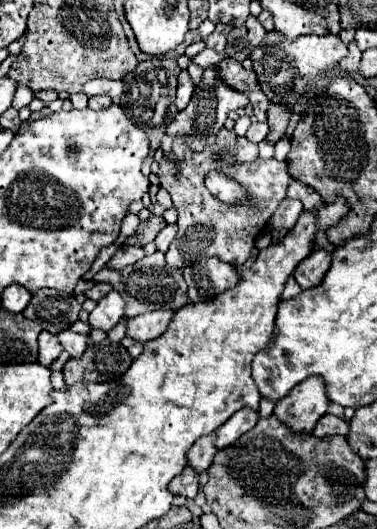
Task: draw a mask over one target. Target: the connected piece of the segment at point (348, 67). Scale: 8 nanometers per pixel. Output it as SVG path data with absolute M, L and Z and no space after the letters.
M352 42L350 46L348 46L348 50L350 50L350 54L340 62L340 70L344 72L344 74L354 74L356 70L358 70L358 64L360 64L360 50L358 50L358 46Z

